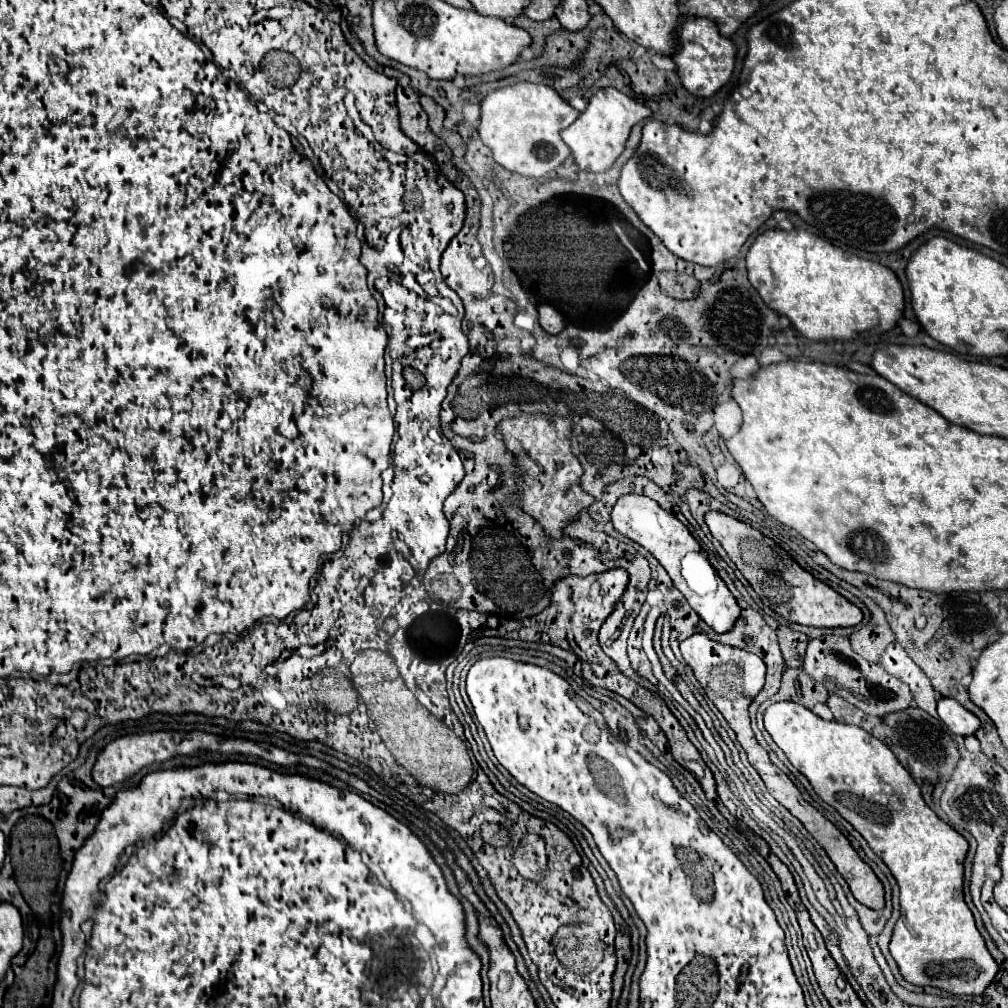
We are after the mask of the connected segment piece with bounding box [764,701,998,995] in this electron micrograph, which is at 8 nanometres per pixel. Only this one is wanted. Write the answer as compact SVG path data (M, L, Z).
M792 701L772 703L764 713L764 727L774 743L784 751L788 761L810 781L818 797L834 807L868 841L870 849L896 877L900 885L902 919L898 919L894 927L890 953L898 963L902 977L918 987L932 985L954 995L982 995L998 973L998 963L988 953L984 939L976 929L974 915L962 897L968 841L924 803L920 787L914 783L910 773L898 763L894 753L868 731L856 725L824 721L810 709L804 709Z

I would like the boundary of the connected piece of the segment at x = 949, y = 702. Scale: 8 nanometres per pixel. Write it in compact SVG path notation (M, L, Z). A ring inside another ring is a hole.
M942 697L938 701L938 715L954 735L974 735L980 727L980 719L950 697Z

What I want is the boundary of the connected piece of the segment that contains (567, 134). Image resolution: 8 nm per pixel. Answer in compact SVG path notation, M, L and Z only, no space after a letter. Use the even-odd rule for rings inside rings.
M614 87L598 89L590 97L586 111L570 127L566 127L562 131L562 139L572 149L576 165L582 171L606 171L614 165L614 161L624 151L624 145L630 137L630 129L638 121L648 119L650 115L652 115L652 111L648 107L636 103L628 95L620 93L618 89L614 89Z

